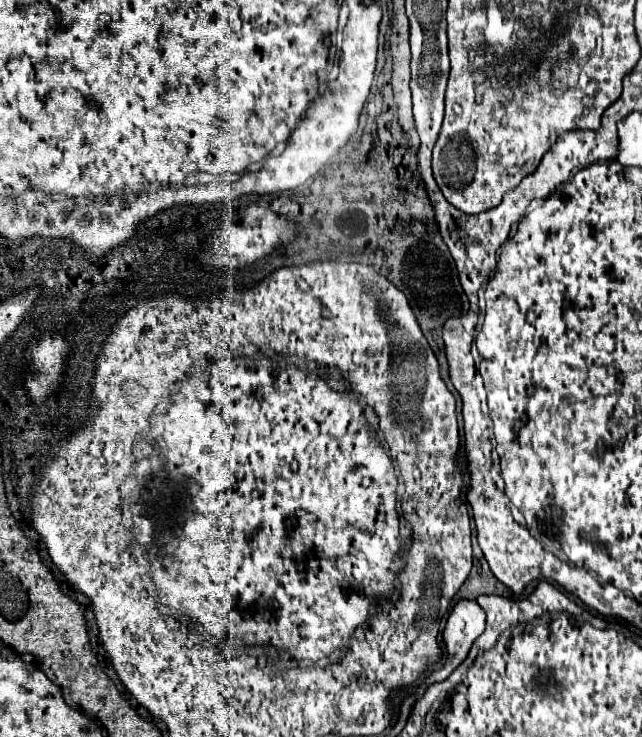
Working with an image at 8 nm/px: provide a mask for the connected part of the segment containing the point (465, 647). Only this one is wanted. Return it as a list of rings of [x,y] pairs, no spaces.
[[[462,599],[454,605],[446,629],[444,629],[444,643],[446,643],[446,661],[442,669],[432,671],[426,681],[420,685],[420,691],[434,683],[446,679],[468,655],[476,637],[482,635],[486,627],[486,615],[474,599]]]

